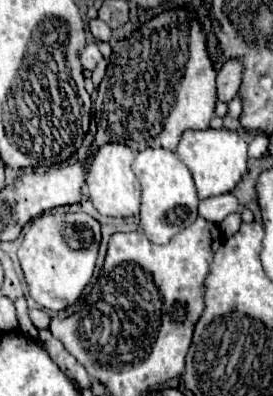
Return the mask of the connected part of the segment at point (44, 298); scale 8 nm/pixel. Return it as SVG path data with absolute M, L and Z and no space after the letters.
M43 213L35 217L17 251L31 297L49 311L65 311L75 305L93 277L101 225L87 213Z

